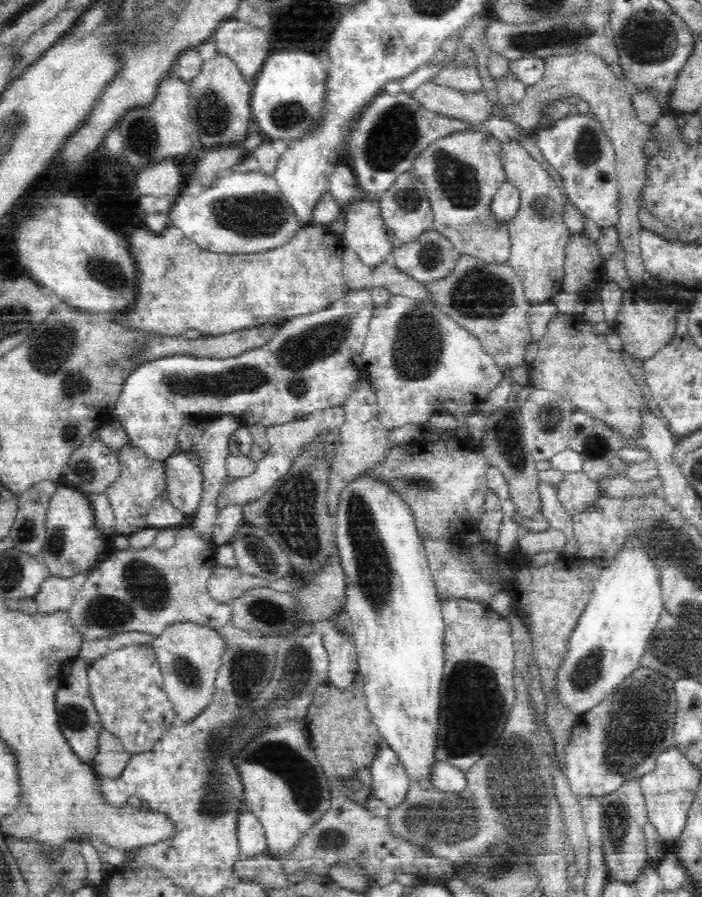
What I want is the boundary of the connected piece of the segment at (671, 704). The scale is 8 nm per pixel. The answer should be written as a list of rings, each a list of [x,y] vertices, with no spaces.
[[[640,666],[631,672],[619,686],[616,686],[604,700],[584,712],[582,720],[575,730],[575,742],[567,750],[570,766],[571,791],[576,796],[595,794],[602,796],[620,786],[620,782],[630,775],[641,776],[654,768],[658,754],[667,746],[675,744],[674,740],[675,694],[673,680],[656,670]]]

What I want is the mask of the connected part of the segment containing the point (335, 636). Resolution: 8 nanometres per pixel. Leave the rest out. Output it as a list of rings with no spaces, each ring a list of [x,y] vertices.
[[[334,630],[327,632],[323,639],[331,659],[328,682],[333,688],[344,692],[352,686],[355,680],[360,679],[354,641],[350,636],[340,635]]]

